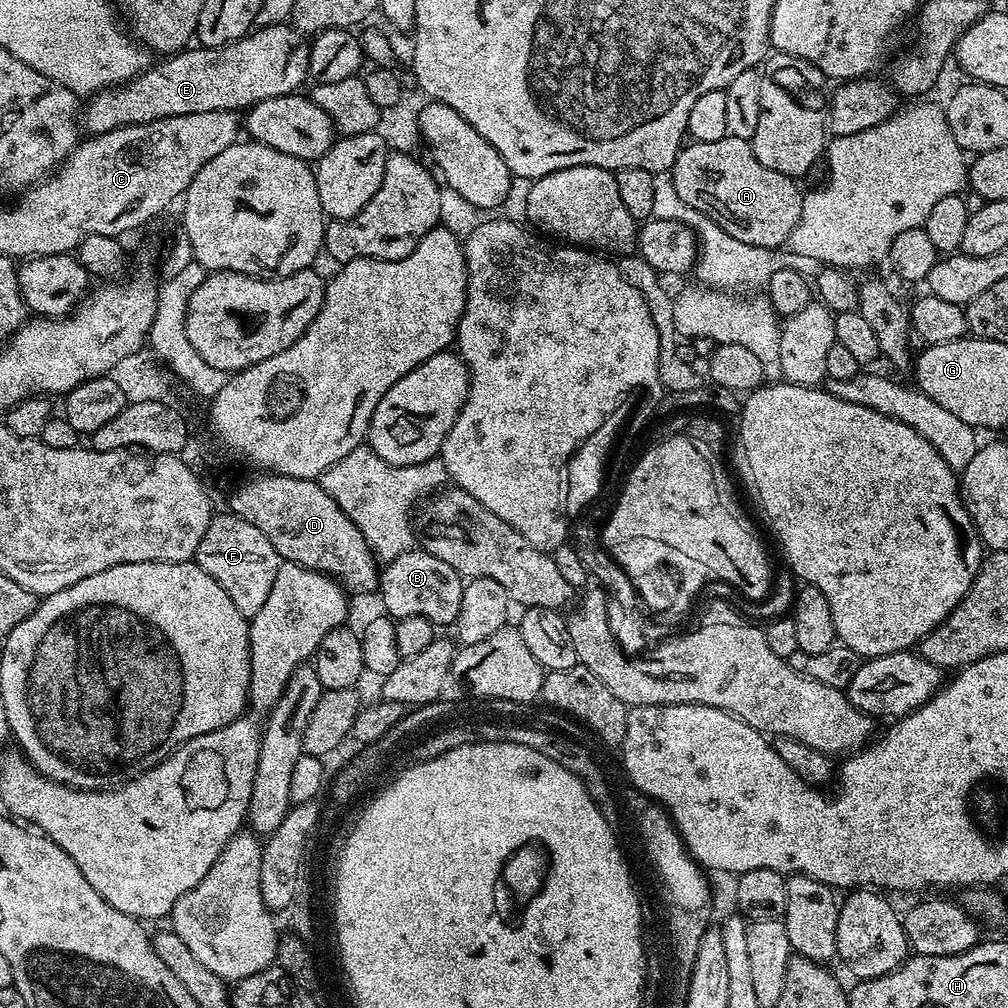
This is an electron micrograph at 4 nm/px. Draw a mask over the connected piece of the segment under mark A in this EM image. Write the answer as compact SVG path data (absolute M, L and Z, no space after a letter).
M735 134L718 138L718 142L688 142L671 166L674 190L686 206L706 214L730 238L759 248L784 248L798 218L802 218L805 193L793 177L778 174L754 158L747 139Z

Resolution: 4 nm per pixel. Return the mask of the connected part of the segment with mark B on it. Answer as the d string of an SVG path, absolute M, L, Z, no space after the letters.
M413 546L408 552L399 554L383 565L378 597L384 603L383 611L396 620L421 616L437 626L452 626L455 625L458 610L462 607L465 583L465 577L456 573L454 566L442 562L442 558L434 558L434 554L425 552L419 546Z

